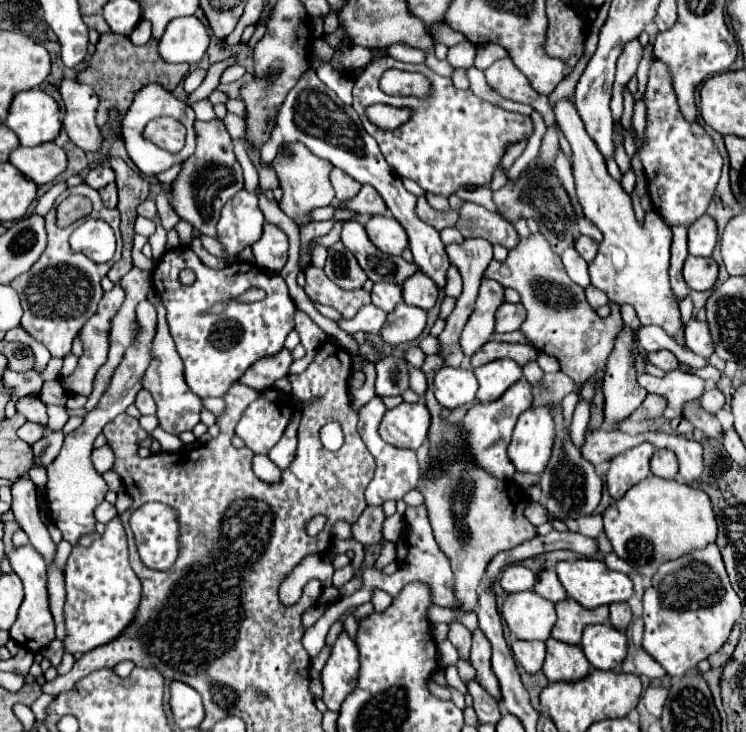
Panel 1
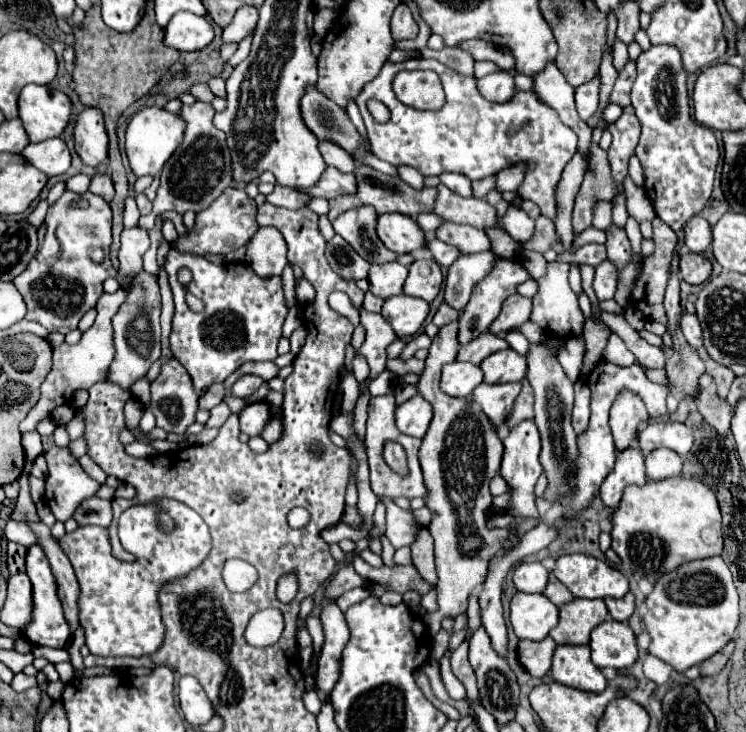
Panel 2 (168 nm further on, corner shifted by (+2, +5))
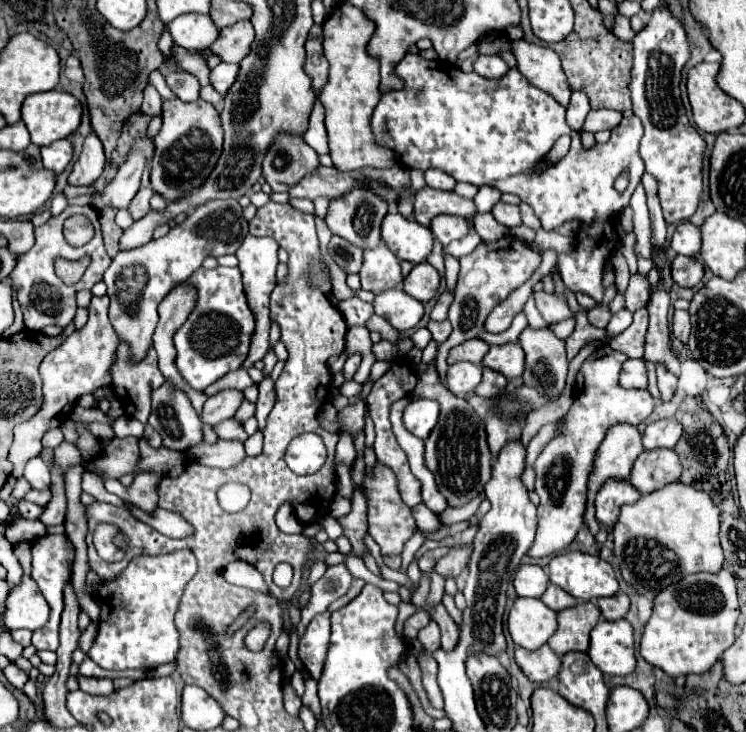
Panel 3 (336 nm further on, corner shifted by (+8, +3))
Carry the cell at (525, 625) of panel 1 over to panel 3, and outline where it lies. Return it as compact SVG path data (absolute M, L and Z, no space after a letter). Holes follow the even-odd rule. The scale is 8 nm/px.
M517 598L509 612L507 628L517 646L537 650L555 634L557 612L547 608L541 600Z

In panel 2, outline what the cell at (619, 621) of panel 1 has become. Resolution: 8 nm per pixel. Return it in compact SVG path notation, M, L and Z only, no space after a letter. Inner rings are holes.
M625 594L623 598L605 598L605 604L607 604L607 610L611 614L613 620L617 622L627 622L627 618L633 614L633 608L635 608L635 598L633 594Z

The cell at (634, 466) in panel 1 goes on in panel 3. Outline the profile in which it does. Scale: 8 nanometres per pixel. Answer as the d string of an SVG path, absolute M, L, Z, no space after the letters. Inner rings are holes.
M607 480L595 498L597 520L609 530L613 530L619 516L619 508L623 504L635 504L639 498L641 494L629 484L629 480Z

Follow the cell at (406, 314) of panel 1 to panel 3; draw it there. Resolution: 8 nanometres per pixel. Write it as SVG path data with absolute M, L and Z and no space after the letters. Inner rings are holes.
M393 288L375 296L373 306L375 314L389 320L391 326L399 332L413 328L423 318L423 304L401 288Z

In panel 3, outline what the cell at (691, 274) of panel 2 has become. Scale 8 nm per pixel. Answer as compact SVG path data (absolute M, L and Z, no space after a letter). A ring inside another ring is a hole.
M677 256L673 262L671 262L671 274L673 274L673 280L683 286L683 288L693 288L701 282L703 278L703 266L701 262L697 262L695 258L691 256Z

